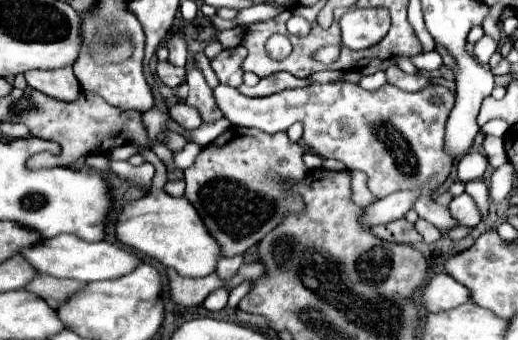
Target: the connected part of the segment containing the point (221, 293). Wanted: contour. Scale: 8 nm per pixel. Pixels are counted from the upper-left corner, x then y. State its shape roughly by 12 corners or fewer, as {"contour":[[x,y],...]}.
{"contour":[[216,290],[204,308],[220,312],[226,306],[228,290]]}

